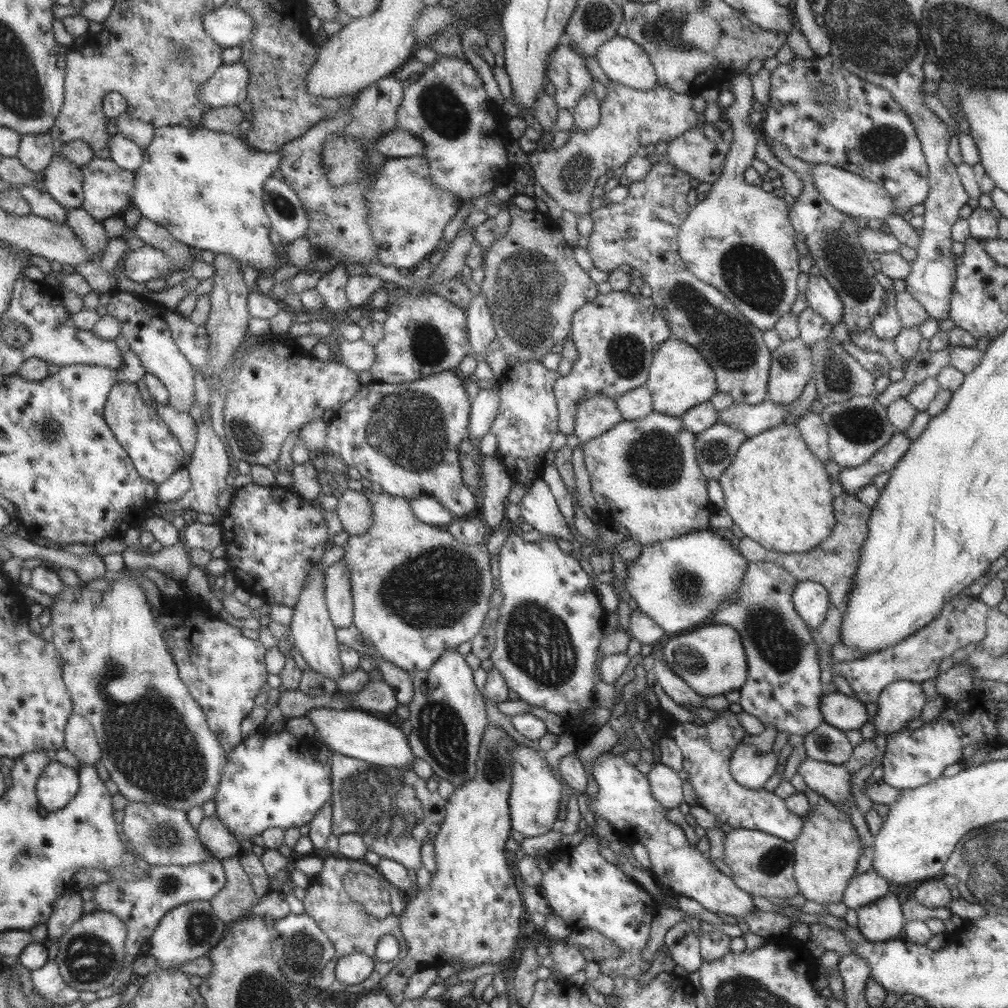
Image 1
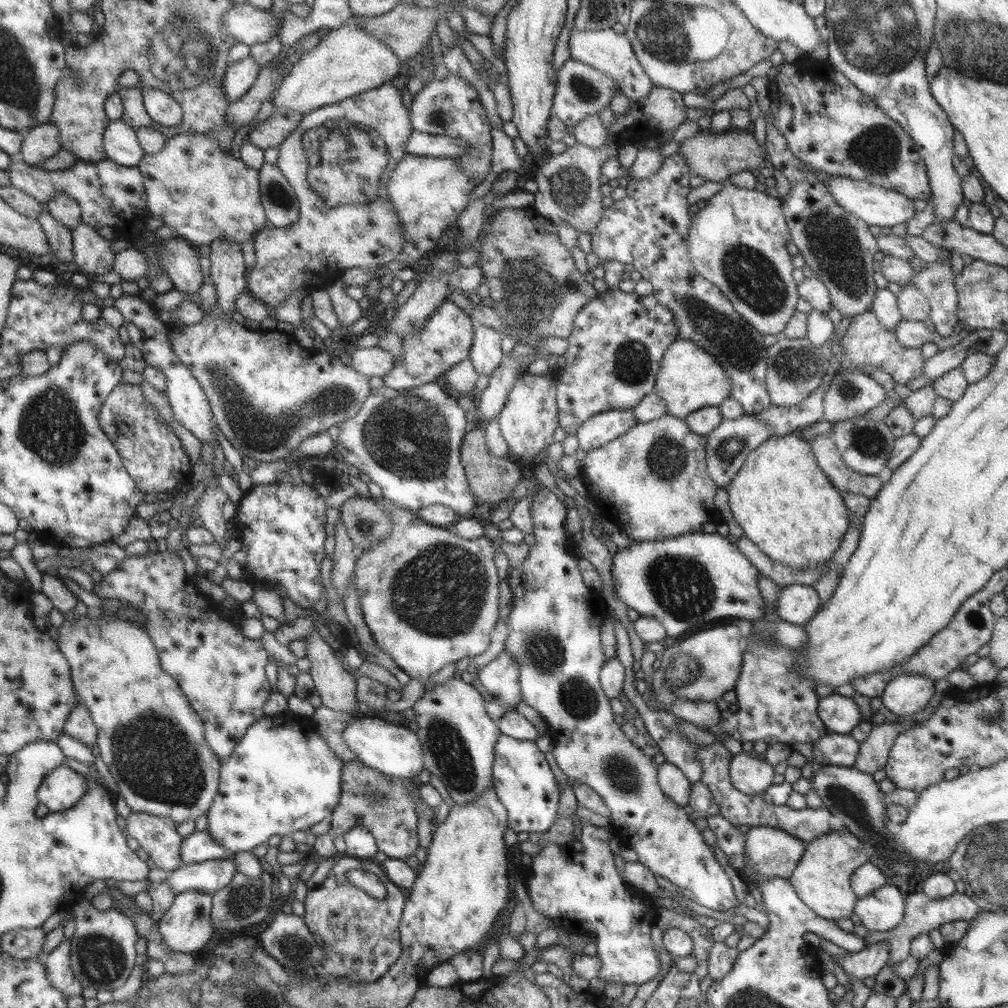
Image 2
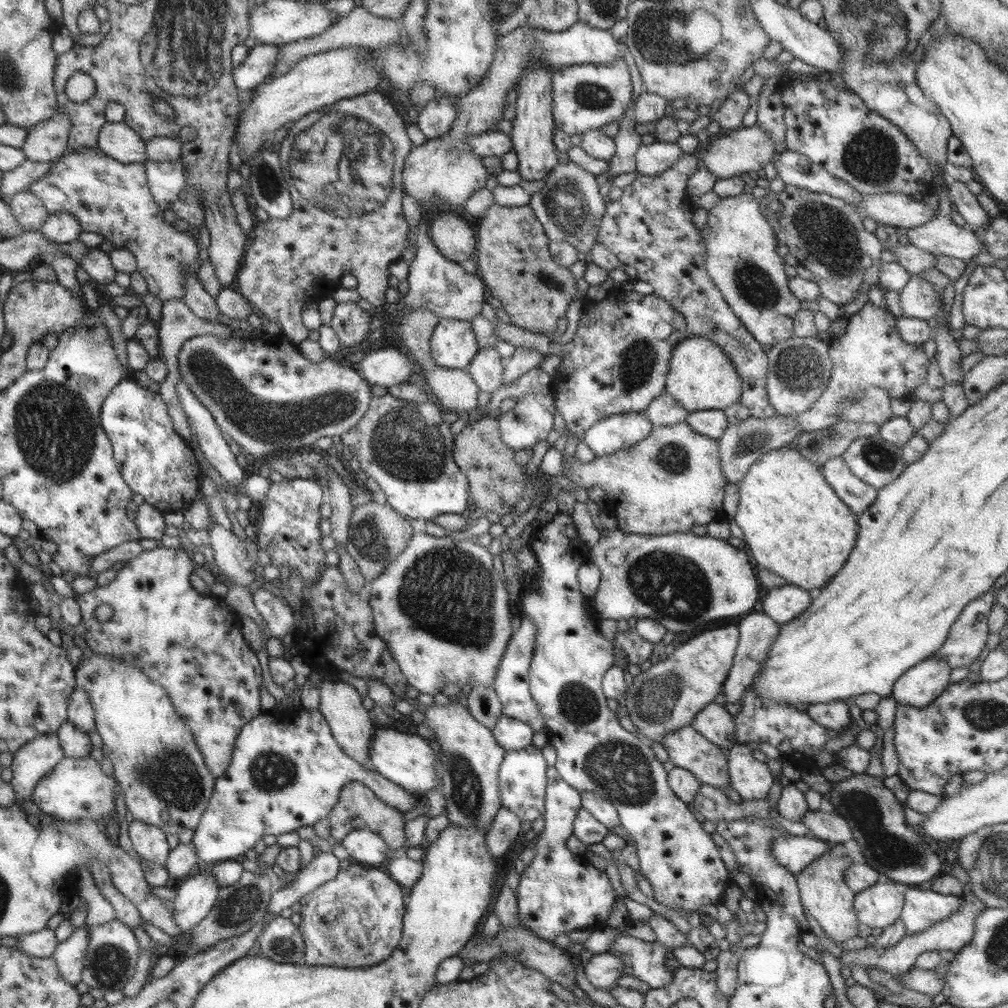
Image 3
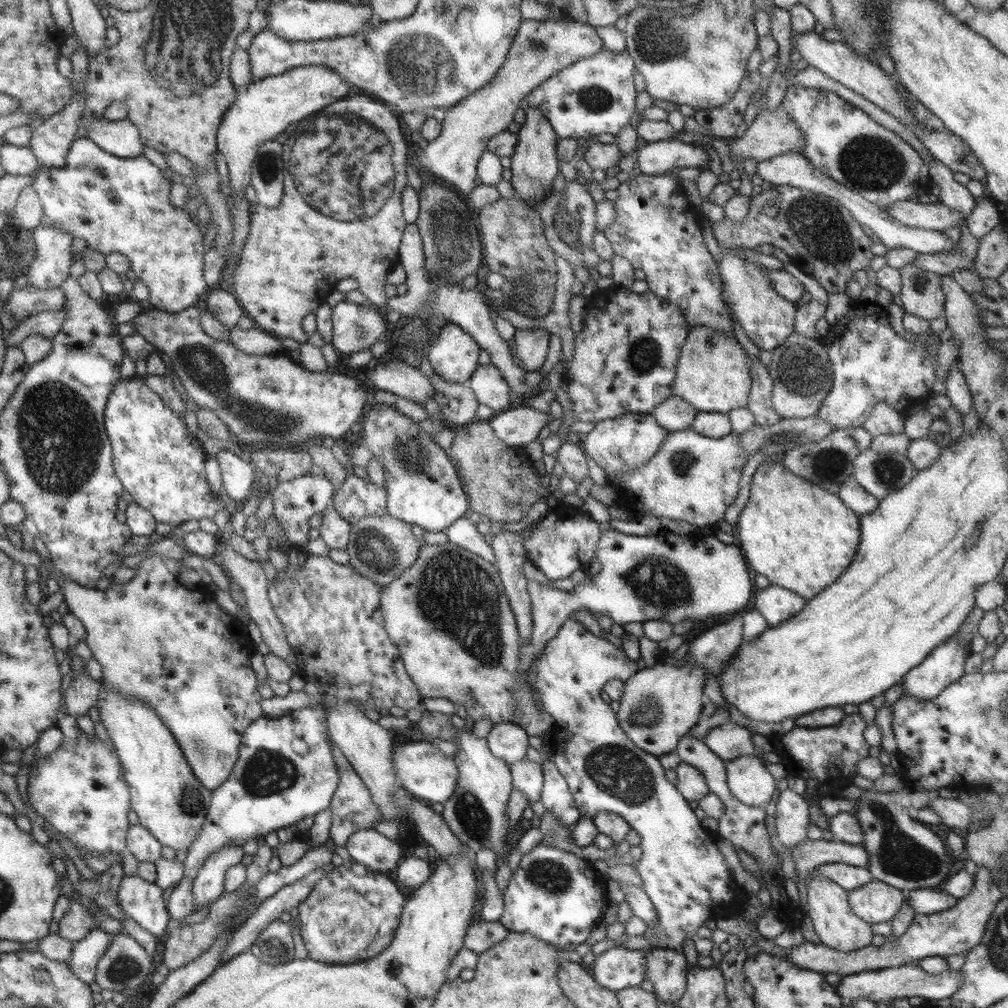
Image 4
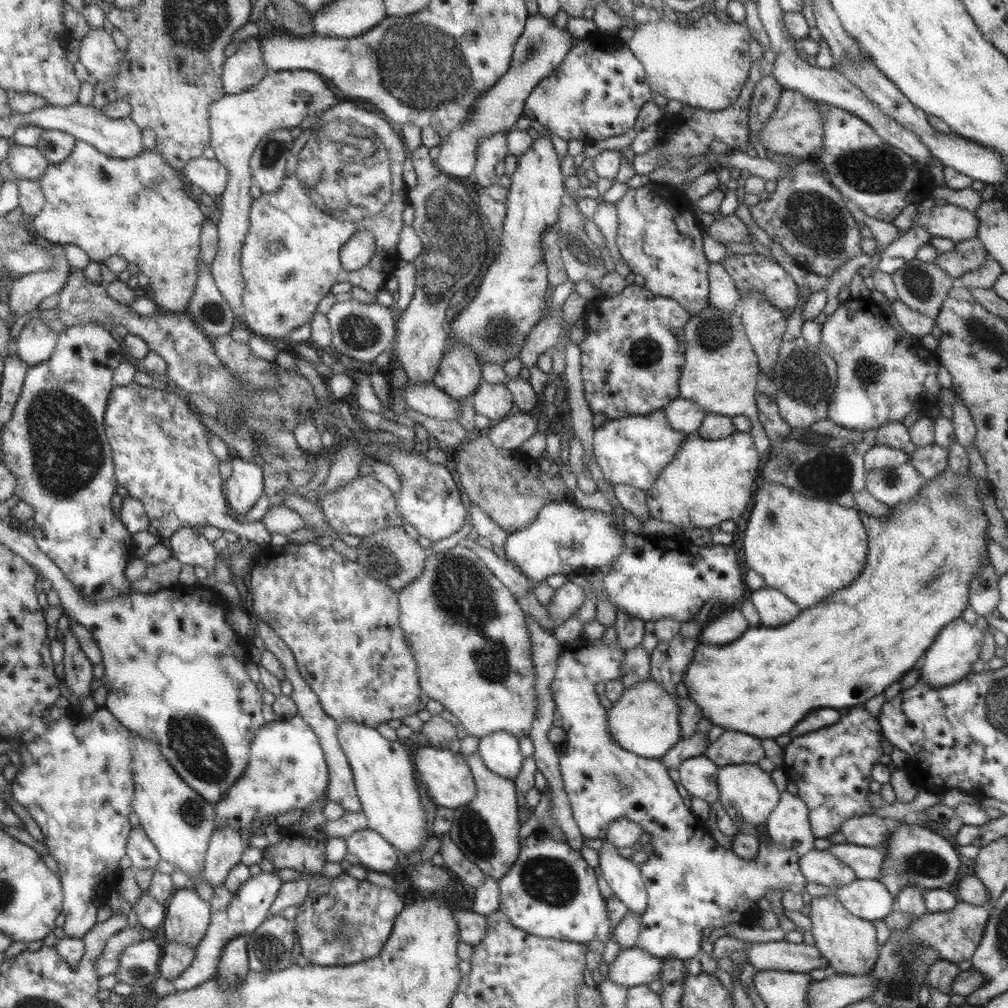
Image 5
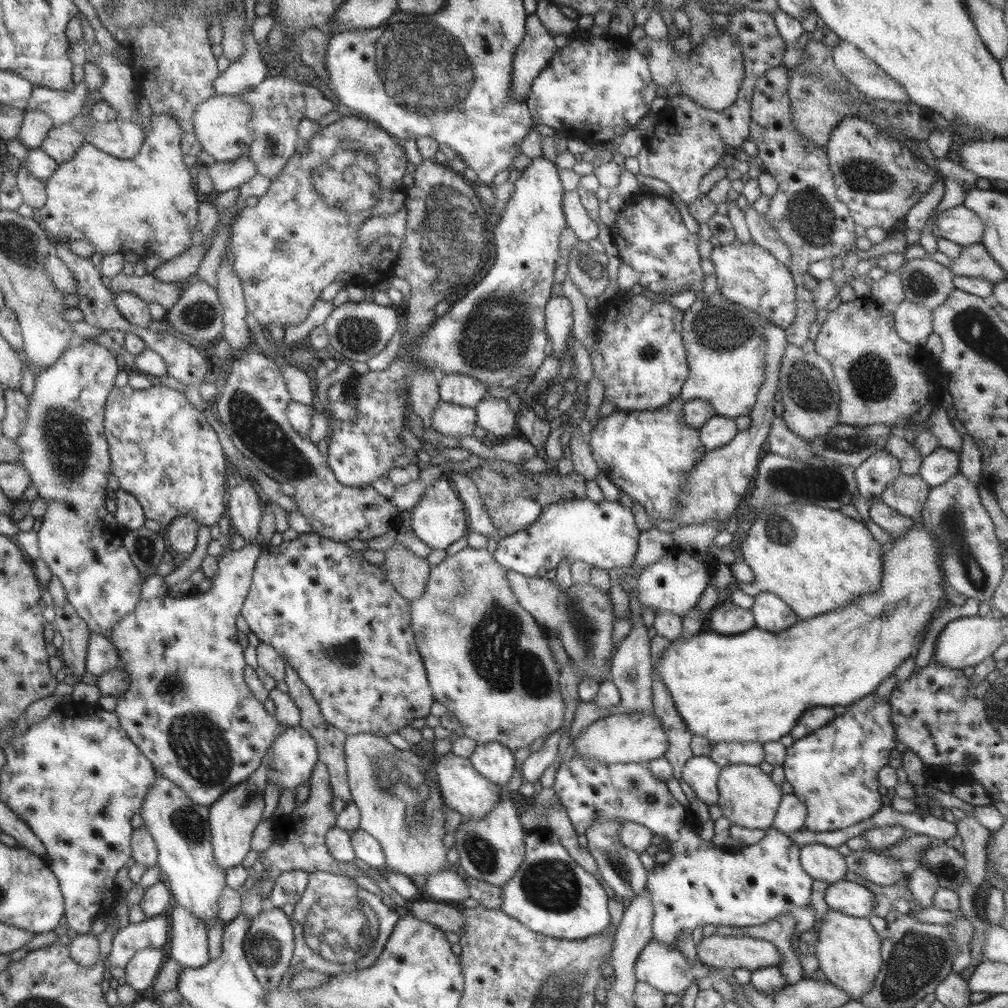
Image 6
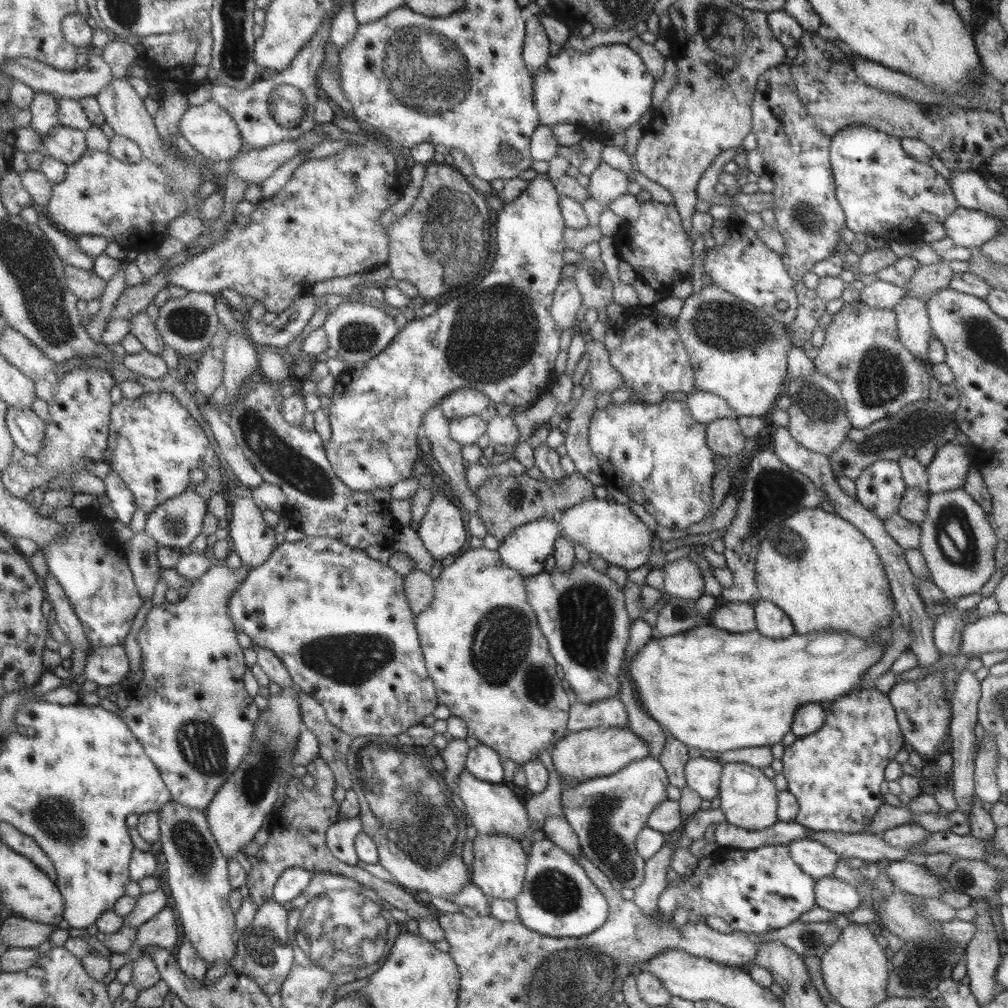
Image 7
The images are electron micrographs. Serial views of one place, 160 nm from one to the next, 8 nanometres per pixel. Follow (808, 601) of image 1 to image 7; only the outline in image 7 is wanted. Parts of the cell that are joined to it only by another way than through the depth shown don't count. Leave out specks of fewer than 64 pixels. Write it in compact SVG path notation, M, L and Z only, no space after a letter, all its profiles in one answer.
M758 600L753 610L756 624L754 629L759 634L775 640L777 638L783 639L794 633L789 617L785 616L785 613L775 604L765 600Z

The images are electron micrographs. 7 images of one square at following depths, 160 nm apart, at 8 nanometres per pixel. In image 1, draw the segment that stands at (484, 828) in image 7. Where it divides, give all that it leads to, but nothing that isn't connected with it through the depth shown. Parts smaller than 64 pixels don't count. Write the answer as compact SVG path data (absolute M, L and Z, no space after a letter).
M316 708L307 717L317 730L319 738L331 752L350 756L378 767L410 767L414 758L408 739L400 727L370 715L370 712L357 708L329 709Z

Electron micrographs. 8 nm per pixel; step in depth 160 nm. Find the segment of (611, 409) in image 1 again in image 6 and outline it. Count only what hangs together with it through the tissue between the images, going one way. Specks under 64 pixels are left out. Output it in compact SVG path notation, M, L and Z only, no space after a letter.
M680 398L670 400L667 404L652 411L617 411L600 416L587 434L593 460L601 473L605 474L619 491L627 494L635 506L651 517L651 519L668 520L675 515L677 497L681 495L681 483L701 458L703 446L699 440L699 430L685 424L682 418Z

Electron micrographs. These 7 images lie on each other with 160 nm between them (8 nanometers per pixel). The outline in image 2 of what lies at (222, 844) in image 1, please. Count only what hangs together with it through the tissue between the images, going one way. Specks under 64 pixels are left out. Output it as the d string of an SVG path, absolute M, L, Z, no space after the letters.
M193 831L181 839L179 856L182 864L203 862L209 859L232 860L233 854L215 844L206 831Z

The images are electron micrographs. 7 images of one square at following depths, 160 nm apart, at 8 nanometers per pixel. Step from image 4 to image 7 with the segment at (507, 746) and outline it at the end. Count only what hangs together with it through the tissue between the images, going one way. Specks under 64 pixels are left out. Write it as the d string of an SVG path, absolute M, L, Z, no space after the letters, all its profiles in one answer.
M480 743L466 754L464 769L477 780L495 784L504 780L500 756L492 748Z

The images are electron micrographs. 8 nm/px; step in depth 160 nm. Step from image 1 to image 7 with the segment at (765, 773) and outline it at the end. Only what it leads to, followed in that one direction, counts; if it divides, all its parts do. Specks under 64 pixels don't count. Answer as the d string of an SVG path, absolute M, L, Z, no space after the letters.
M726 762L722 764L718 784L718 806L724 812L724 821L745 830L763 830L778 821L776 817L776 790L773 779L761 773L760 768L747 763Z

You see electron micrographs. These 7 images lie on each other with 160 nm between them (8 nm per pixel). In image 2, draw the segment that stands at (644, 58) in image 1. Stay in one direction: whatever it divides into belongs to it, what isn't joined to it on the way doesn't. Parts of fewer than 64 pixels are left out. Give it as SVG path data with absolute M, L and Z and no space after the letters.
M574 27L569 31L569 59L588 64L606 75L609 75L614 83L618 84L618 90L629 100L639 100L645 98L651 90L650 78L645 74L641 65L637 61L631 44L623 34L615 34L610 29L580 31Z

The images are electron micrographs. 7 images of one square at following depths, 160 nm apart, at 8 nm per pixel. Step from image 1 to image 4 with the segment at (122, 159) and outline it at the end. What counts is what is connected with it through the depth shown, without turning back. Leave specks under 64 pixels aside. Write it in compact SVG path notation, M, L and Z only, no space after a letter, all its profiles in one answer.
M93 120L87 124L84 137L92 140L101 150L121 158L141 155L144 144L137 128L129 120Z

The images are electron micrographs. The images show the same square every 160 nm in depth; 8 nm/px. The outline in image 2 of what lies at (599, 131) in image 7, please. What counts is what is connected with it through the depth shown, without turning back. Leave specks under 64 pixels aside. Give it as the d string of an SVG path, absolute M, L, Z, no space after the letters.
M572 59L567 60L556 72L556 89L553 95L551 115L563 125L573 127L587 117L598 116L599 111L609 107L618 84L604 72Z

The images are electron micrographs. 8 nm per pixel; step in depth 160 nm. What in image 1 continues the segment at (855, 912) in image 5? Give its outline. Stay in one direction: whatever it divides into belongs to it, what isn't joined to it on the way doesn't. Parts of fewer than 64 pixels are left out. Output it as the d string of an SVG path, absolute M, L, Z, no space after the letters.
M887 891L874 903L856 910L859 933L871 942L889 941L903 935L904 920L901 904L892 891Z

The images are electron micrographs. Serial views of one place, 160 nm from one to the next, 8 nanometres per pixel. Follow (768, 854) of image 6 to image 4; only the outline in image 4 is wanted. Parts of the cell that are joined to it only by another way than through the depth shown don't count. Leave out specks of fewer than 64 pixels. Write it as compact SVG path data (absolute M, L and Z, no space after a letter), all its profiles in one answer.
M574 617L568 618L557 631L557 634L547 641L545 648L537 659L536 668L534 671L534 688L538 694L538 701L541 703L543 712L550 714L554 718L554 726L550 731L549 746L551 750L550 760L558 768L561 776L566 780L569 792L575 801L575 806L579 810L580 816L594 816L598 810L603 812L612 812L625 819L625 822L631 829L640 836L640 848L642 849L642 855L638 861L635 861L633 867L635 872L641 879L642 889L646 892L646 895L650 898L652 905L656 912L656 920L653 924L647 924L644 934L649 935L649 948L650 949L668 949L671 951L679 951L688 940L694 941L696 938L695 931L703 925L707 919L716 919L717 917L734 916L739 914L741 908L747 903L746 898L740 894L742 892L741 887L735 882L735 879L731 876L729 866L725 863L723 855L717 849L715 845L716 836L711 831L701 826L701 821L697 820L693 813L693 808L687 805L687 799L681 796L681 793L676 790L676 786L671 784L665 779L664 769L661 767L659 760L655 755L649 754L637 746L633 745L633 742L627 739L627 735L623 733L620 724L617 722L616 714L600 697L602 686L609 680L627 680L632 674L638 671L635 661L629 660L622 651L622 648L614 646L606 639L599 638L588 631L579 621Z

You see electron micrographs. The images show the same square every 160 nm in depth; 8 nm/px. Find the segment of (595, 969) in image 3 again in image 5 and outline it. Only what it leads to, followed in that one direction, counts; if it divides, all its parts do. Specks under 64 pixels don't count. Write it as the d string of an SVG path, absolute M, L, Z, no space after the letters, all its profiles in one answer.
M632 947L617 953L611 965L607 966L605 981L631 988L659 981L659 975L661 959L649 955L641 948Z

